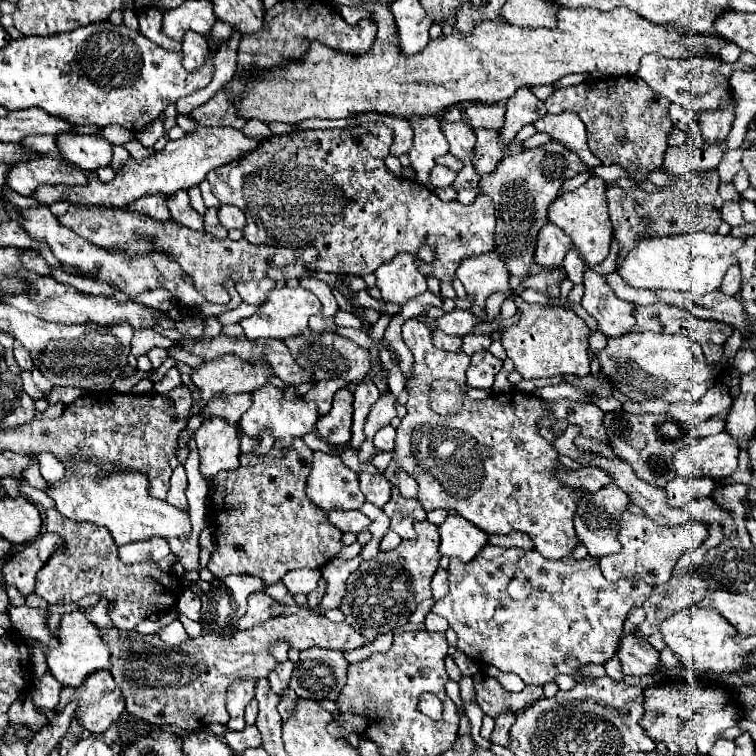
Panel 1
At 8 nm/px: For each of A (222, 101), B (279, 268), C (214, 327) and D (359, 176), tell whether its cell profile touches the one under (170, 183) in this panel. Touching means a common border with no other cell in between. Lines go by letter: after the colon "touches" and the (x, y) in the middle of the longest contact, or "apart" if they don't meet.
A: touches (221, 125)
B: touches (114, 207)
C: apart
D: touches (235, 160)

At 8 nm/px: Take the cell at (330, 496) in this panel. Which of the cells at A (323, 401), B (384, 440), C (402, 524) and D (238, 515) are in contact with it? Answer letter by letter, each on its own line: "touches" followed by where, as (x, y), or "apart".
A: apart
B: apart
C: apart
D: touches (305, 486)

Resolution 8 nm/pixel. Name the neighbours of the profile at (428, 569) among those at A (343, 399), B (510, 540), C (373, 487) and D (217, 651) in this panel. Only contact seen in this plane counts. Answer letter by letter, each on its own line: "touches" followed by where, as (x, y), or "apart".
A: apart
B: apart
C: apart
D: touches (357, 629)

